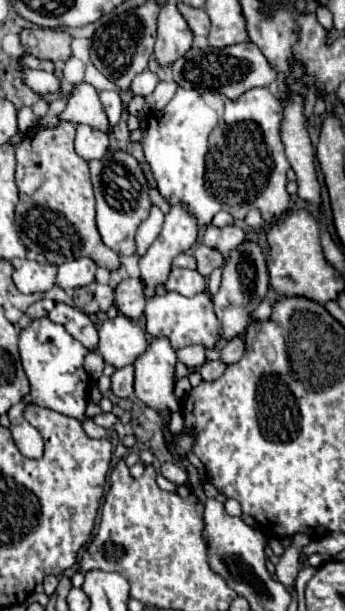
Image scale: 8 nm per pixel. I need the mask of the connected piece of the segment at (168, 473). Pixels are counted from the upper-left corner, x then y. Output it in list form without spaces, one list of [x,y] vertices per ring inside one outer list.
[[[165,462],[165,464],[161,466],[161,474],[163,474],[167,480],[171,480],[173,484],[177,484],[177,486],[185,484],[185,480],[187,480],[187,472],[185,472],[183,468],[171,464],[171,462]]]

